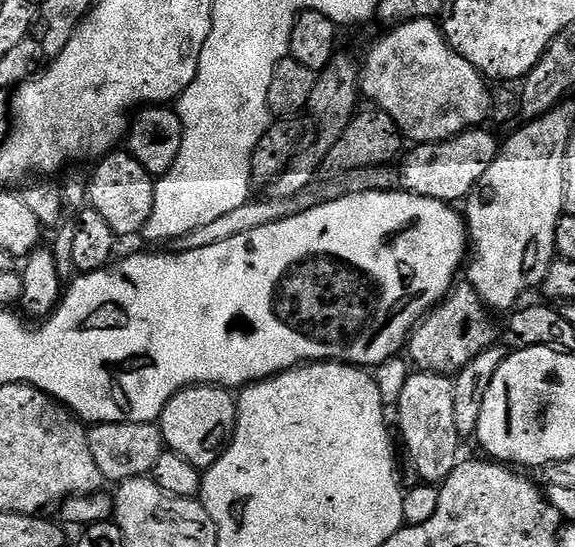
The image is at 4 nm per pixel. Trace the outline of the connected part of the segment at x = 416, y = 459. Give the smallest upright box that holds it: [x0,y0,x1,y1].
[397,371,461,485]

